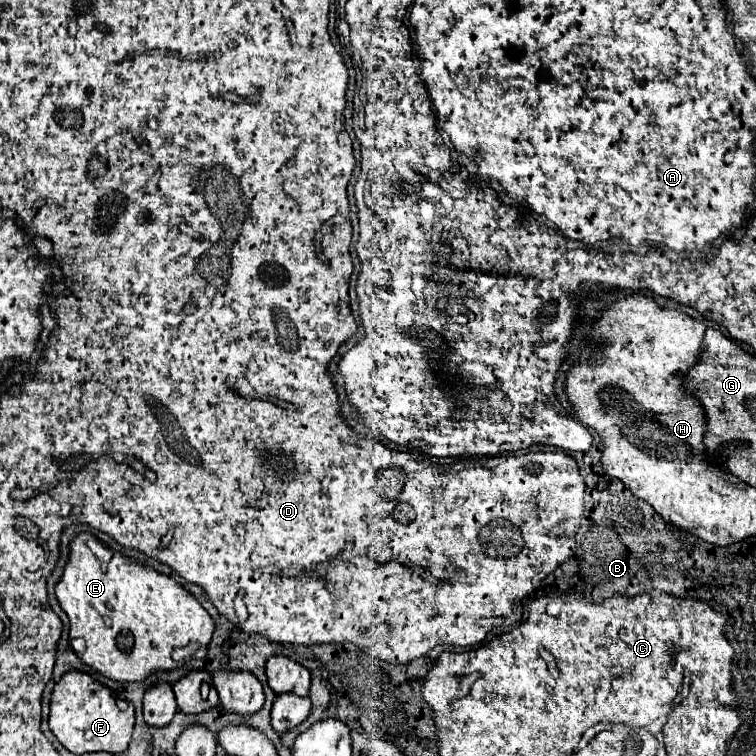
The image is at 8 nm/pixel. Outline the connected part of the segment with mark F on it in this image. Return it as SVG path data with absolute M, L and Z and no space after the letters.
M69 671L57 685L51 695L51 715L49 729L57 741L71 751L73 755L105 751L119 755L127 749L133 733L135 715L133 711L119 711L111 689L95 681L91 675L81 671Z

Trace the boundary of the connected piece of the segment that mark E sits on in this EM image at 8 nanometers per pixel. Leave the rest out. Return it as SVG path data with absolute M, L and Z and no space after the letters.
M81 533L71 541L71 553L61 581L57 583L57 599L61 609L67 613L71 629L69 637L83 637L87 643L87 651L81 655L81 661L87 663L97 673L105 675L111 681L119 683L135 683L143 681L159 671L173 671L173 651L177 647L185 647L189 643L197 643L207 649L213 637L213 619L209 613L195 601L177 581L167 575L157 573L147 565L137 565L135 561L123 557L121 553L113 553L111 561L103 565L87 547L91 533Z

